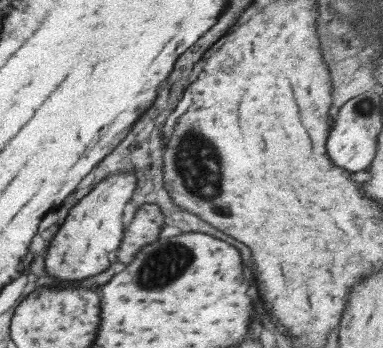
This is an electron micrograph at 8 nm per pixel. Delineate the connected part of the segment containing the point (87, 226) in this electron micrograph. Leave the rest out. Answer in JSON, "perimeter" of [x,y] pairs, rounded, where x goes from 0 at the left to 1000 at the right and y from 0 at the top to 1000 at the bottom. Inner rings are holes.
{"perimeter":[[[345,491],[292,497],[180,603],[180,618],[117,716],[115,773],[128,790],[151,807],[206,807],[258,790],[290,761],[285,727],[308,716],[321,687],[321,601],[345,572],[355,526]]]}

